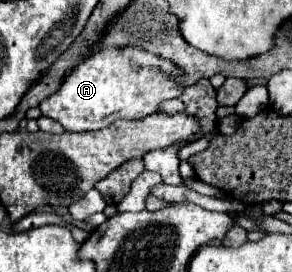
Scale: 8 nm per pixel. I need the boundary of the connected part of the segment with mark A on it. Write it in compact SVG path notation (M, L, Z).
M102 50L72 68L72 72L64 76L60 88L50 98L44 98L38 108L42 110L42 116L58 120L72 132L104 128L116 118L136 120L156 112L160 102L182 94L182 86L176 84L170 74L178 74L178 68L170 62L160 62L160 58L154 58L144 50Z

